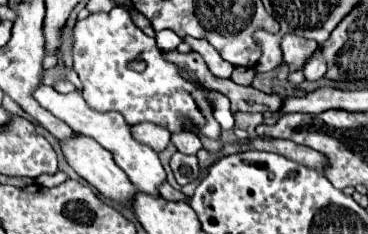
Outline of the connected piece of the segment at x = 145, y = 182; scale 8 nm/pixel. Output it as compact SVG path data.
M40 84L40 86L34 90L32 96L38 100L40 106L44 106L44 108L46 108L48 112L52 112L56 118L64 120L74 132L94 138L104 150L108 150L108 152L112 154L114 162L126 172L126 176L130 178L130 182L132 182L136 188L148 190L148 192L152 192L152 194L158 194L156 186L160 186L160 182L166 180L166 172L164 172L164 168L162 168L162 164L160 164L160 160L158 160L158 154L156 154L152 148L140 144L140 142L136 142L136 140L132 138L132 132L130 132L132 126L124 120L124 116L122 116L120 112L98 112L98 110L90 108L90 106L84 102L84 98L82 98L80 92L60 94L60 92L56 92L52 86L44 86L44 84Z

